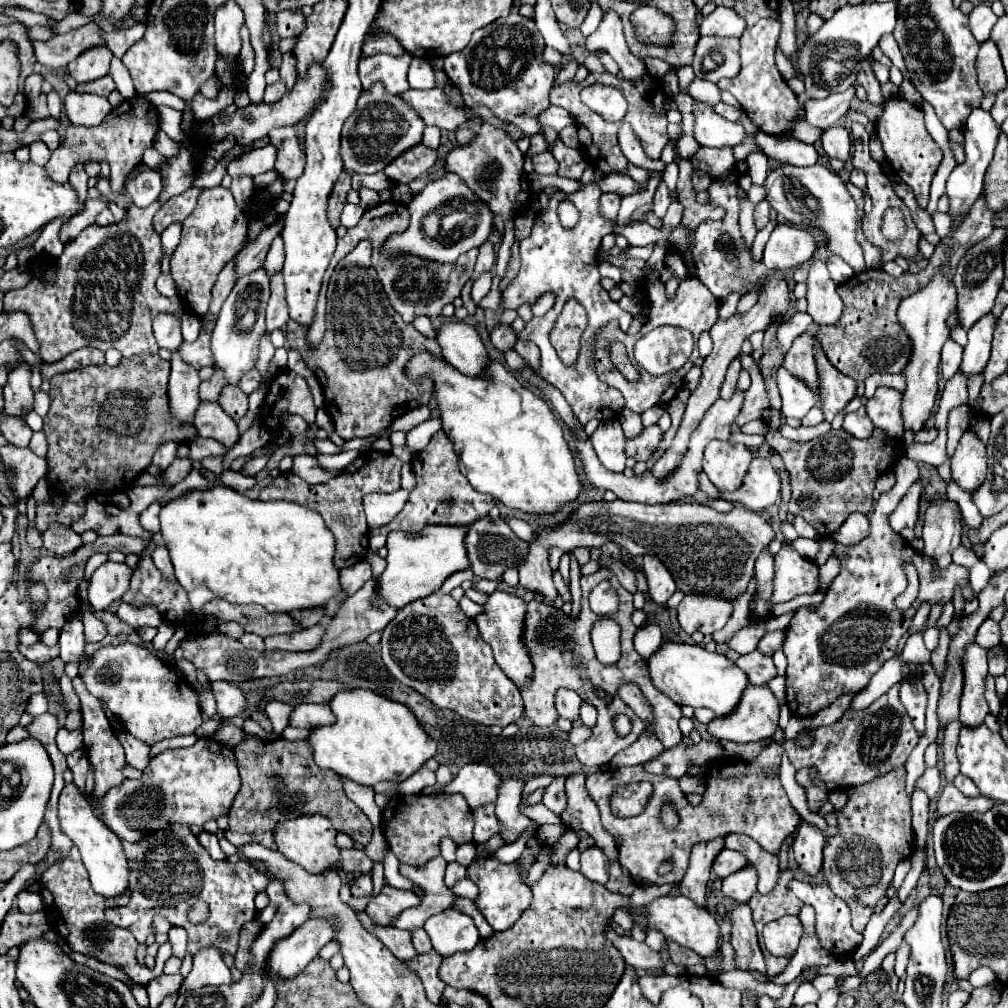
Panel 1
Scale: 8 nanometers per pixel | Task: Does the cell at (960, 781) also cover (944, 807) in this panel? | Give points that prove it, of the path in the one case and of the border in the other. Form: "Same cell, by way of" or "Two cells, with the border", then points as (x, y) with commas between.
Two cells, with the border (953, 782), (953, 784), (956, 786), (956, 789), (959, 789), (966, 797), (976, 798), (981, 796)

